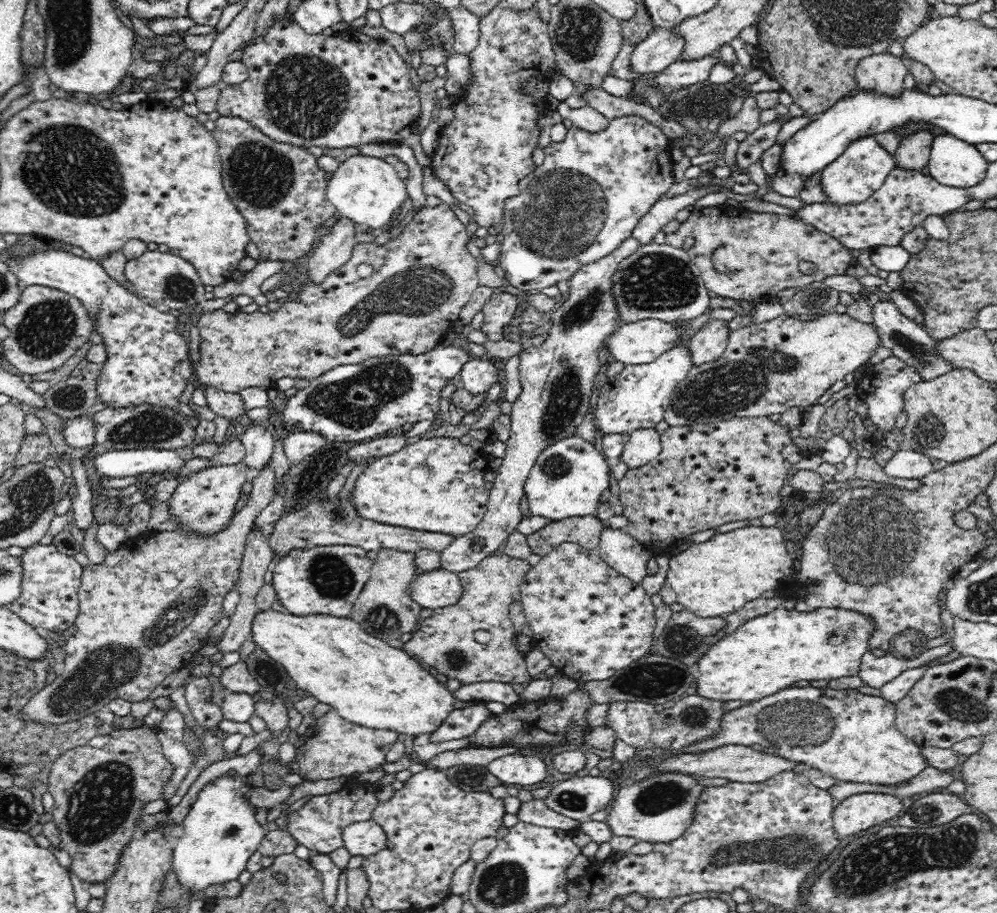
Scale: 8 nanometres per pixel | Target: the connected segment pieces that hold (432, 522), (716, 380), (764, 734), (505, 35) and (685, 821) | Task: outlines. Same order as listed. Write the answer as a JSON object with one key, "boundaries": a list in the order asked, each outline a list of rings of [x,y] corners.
{"boundaries":[[[[434,436],[406,445],[399,453],[375,460],[368,466],[352,492],[352,501],[358,509],[358,515],[374,522],[400,526],[425,532],[448,534],[455,538],[474,532],[487,512],[489,492],[485,486],[485,473],[490,470],[491,455],[476,450],[470,444],[460,442],[459,438]]],[[[835,311],[815,320],[800,320],[788,313],[759,324],[740,327],[728,334],[727,346],[720,358],[690,369],[686,378],[673,390],[664,420],[672,426],[688,426],[712,421],[730,420],[736,417],[770,417],[788,408],[805,409],[816,403],[826,390],[843,380],[846,374],[860,371],[862,364],[869,360],[880,346],[875,325],[868,325]]],[[[828,687],[786,688],[780,694],[772,694],[752,701],[748,706],[732,709],[723,714],[721,731],[704,742],[692,744],[682,749],[682,753],[702,753],[721,748],[725,745],[743,745],[751,747],[758,744],[763,748],[773,746],[775,755],[782,758],[804,762],[808,767],[821,770],[832,778],[851,783],[872,783],[882,786],[896,786],[909,783],[929,764],[921,753],[920,745],[904,736],[895,725],[895,706],[880,695],[864,695],[856,689],[832,690]]],[[[498,4],[487,16],[480,18],[479,26],[478,44],[466,55],[472,78],[453,100],[454,117],[439,132],[439,145],[430,158],[429,168],[446,184],[459,203],[468,206],[476,224],[489,227],[502,222],[505,200],[519,193],[520,179],[537,167],[532,160],[532,152],[539,146],[541,136],[538,120],[550,108],[547,107],[548,99],[536,98],[529,92],[528,86],[541,80],[550,82],[558,74],[558,66],[547,24],[541,19],[536,5],[530,9],[514,10]]],[[[658,773],[643,781],[635,781],[632,786],[619,790],[610,805],[605,823],[610,827],[612,836],[629,836],[644,842],[672,842],[692,821],[694,802],[702,792],[696,777],[680,773]]]]}

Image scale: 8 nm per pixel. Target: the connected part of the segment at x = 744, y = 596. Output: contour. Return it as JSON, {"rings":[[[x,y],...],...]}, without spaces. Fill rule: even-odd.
{"rings":[[[753,523],[726,534],[713,535],[704,543],[693,544],[683,552],[678,552],[678,555],[669,560],[665,582],[676,592],[677,603],[682,605],[683,610],[691,611],[703,618],[716,618],[740,610],[746,602],[760,598],[768,590],[776,590],[782,580],[788,581],[793,573],[793,564],[794,560],[786,548],[782,530],[776,526],[767,528]]]}

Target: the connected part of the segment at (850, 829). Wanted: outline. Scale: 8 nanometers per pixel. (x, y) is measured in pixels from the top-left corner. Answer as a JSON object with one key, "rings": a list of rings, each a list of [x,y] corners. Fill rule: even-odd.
{"rings":[[[882,792],[855,794],[833,810],[833,827],[840,838],[868,830],[902,812],[902,801]]]}

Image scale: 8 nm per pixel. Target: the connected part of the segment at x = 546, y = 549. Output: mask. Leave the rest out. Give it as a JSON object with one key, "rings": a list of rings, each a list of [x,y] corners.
{"rings":[[[593,515],[571,517],[548,523],[538,532],[530,534],[527,540],[532,553],[542,557],[564,542],[578,544],[587,550],[597,550],[605,528],[603,522]]]}

